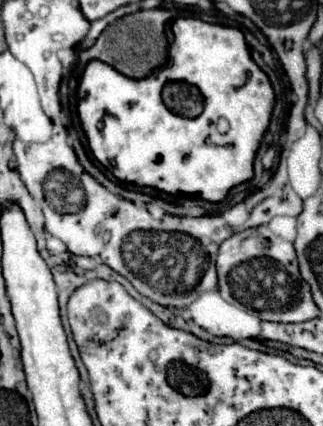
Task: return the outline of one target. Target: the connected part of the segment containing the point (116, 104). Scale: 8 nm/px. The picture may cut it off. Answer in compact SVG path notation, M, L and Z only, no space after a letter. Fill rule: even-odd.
M178 17L176 21L166 24L165 32L170 42L170 59L166 65L152 71L148 79L128 79L114 67L108 67L100 61L86 65L78 85L78 115L82 129L88 137L92 155L120 181L128 181L140 187L154 187L170 195L200 195L206 201L218 203L234 185L252 179L256 149L270 123L274 91L266 73L252 61L242 31L234 27L204 23L194 17ZM168 81L186 81L196 85L204 95L204 111L192 119L170 113L162 103L160 93ZM222 121L228 123L228 129L220 127Z

